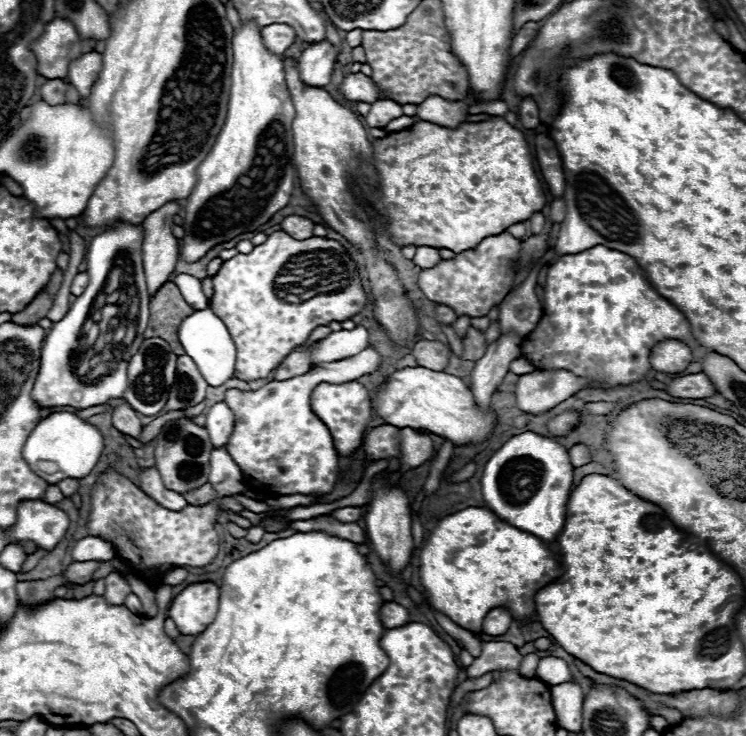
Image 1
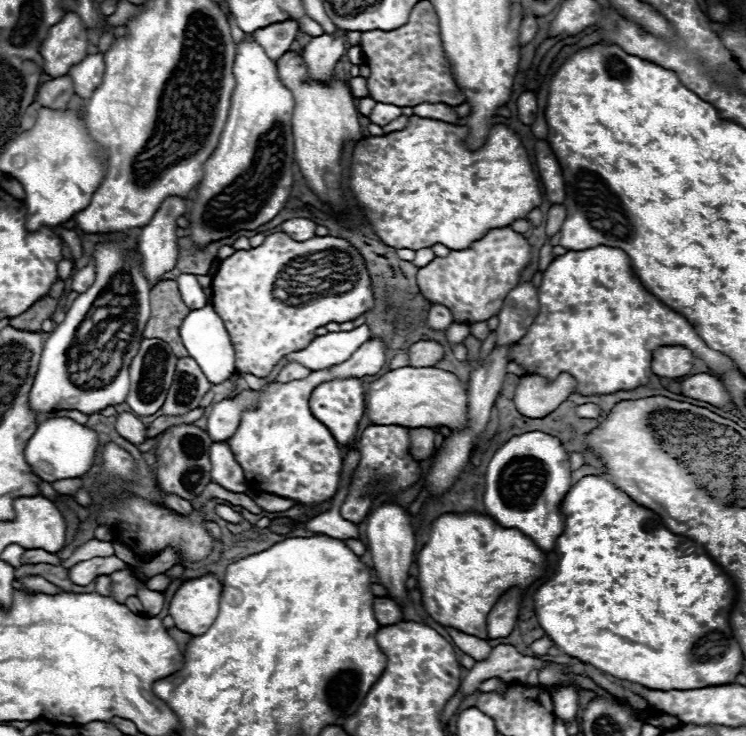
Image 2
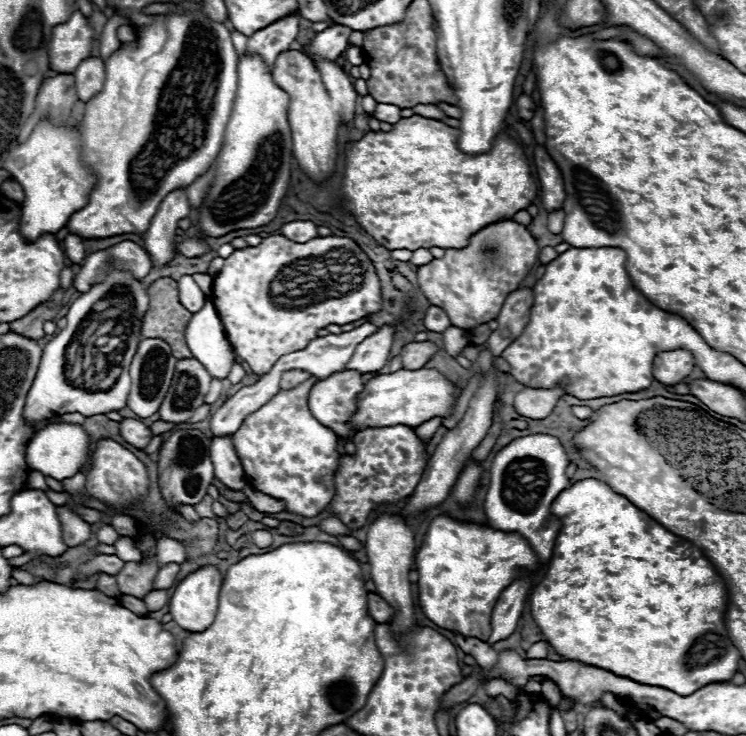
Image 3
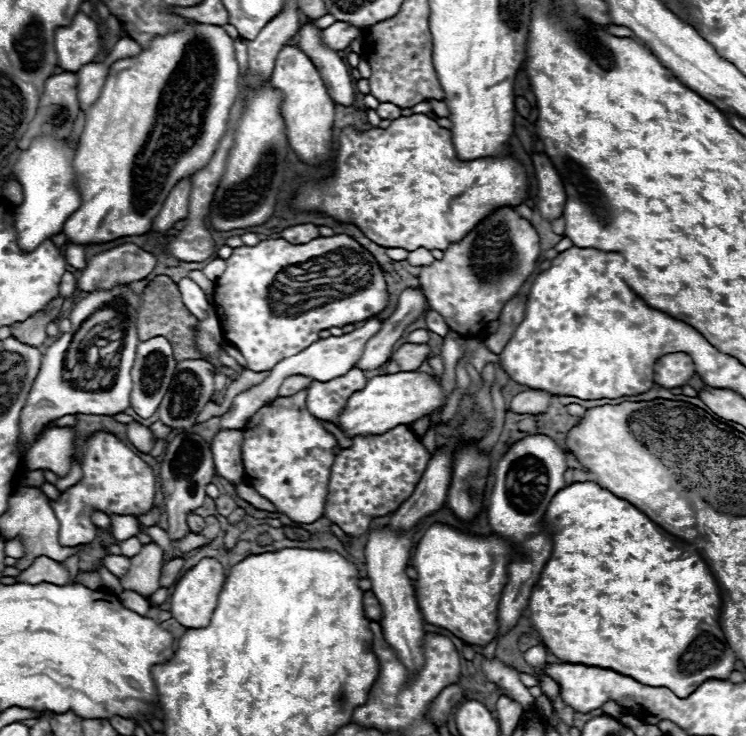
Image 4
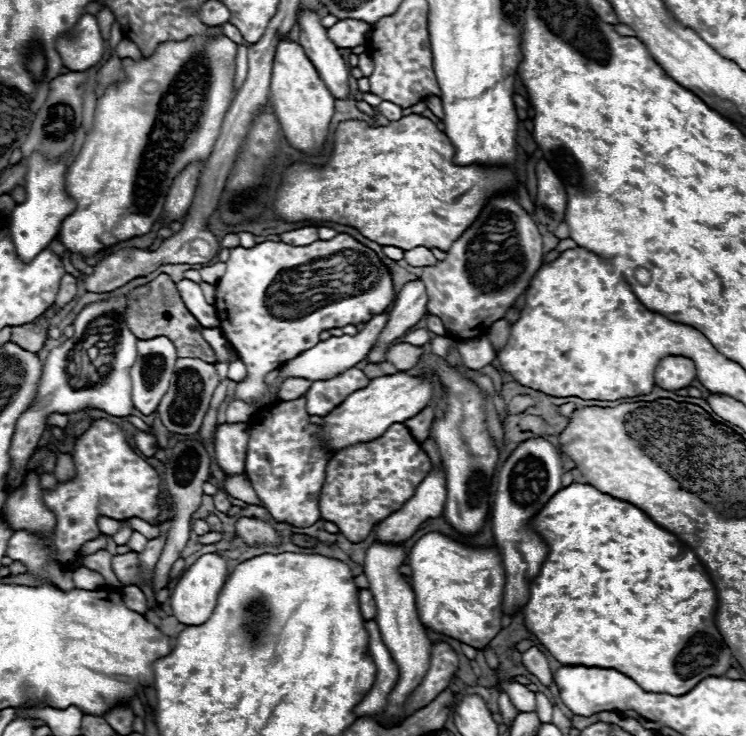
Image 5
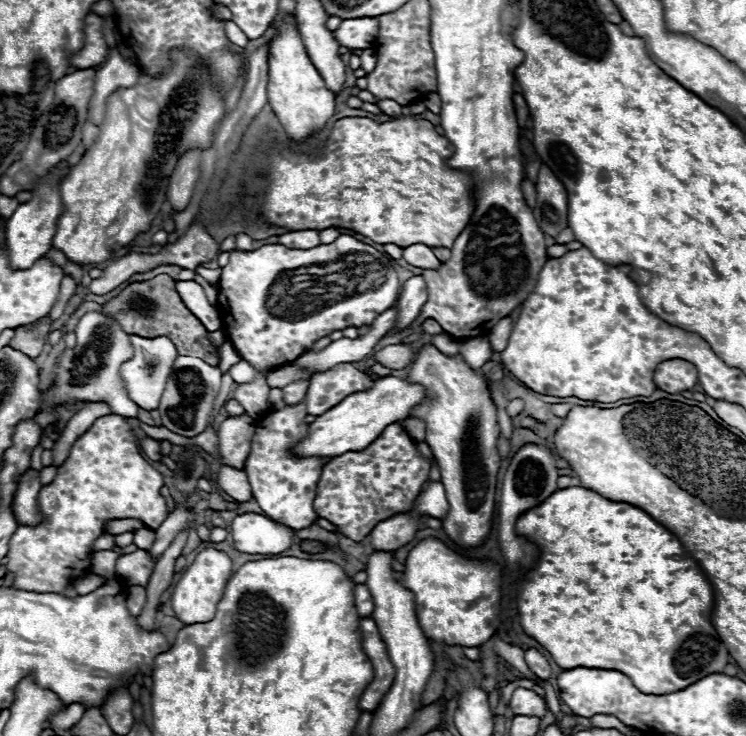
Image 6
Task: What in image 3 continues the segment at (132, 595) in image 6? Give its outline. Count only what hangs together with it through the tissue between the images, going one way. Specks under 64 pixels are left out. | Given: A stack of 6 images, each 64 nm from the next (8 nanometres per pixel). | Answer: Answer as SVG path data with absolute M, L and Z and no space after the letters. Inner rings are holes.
M122 594L122 596L120 596L120 604L126 606L128 610L132 610L132 612L138 614L138 616L146 616L146 614L148 614L148 608L146 608L144 600L140 600L140 598L136 598L136 596Z

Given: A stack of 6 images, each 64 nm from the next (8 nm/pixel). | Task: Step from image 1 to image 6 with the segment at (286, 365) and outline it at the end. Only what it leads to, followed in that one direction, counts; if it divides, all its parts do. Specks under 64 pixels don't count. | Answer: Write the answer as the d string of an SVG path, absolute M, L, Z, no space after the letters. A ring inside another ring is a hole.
M300 380L300 382L292 382L292 384L284 386L284 388L282 388L284 402L286 402L288 406L296 406L296 404L300 404L300 402L304 400L304 396L306 396L306 388L308 388L308 382L304 382L304 380Z

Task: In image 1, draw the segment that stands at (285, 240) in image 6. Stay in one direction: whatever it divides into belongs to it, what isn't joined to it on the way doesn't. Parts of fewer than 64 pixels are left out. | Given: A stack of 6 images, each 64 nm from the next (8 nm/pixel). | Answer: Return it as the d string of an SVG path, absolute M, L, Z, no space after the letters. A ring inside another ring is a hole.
M288 216L288 218L284 218L284 222L280 226L286 234L290 234L296 240L306 240L306 238L314 236L312 234L314 222L308 218L302 218L302 216Z

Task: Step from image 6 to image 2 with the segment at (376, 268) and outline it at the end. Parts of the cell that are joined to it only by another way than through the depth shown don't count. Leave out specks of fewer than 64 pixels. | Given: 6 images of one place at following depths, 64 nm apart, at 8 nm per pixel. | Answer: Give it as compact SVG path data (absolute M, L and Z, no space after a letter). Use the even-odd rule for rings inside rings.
M276 232L266 236L266 240L258 248L250 250L236 250L230 258L222 260L214 278L212 278L212 298L210 298L214 310L218 310L218 316L222 318L230 340L234 342L236 352L236 370L242 374L250 372L258 378L264 378L272 372L272 368L278 364L278 360L294 350L302 350L302 346L308 346L314 340L314 330L320 326L326 326L328 322L350 322L362 316L364 312L374 308L374 292L370 274L366 270L366 264L358 250L344 238L334 236L314 236L306 242L296 242L284 232ZM294 258L306 258L306 266L314 266L312 274L304 278L302 286L306 288L306 294L300 296L300 306L288 306L282 300L272 298L272 288L276 282L278 272Z

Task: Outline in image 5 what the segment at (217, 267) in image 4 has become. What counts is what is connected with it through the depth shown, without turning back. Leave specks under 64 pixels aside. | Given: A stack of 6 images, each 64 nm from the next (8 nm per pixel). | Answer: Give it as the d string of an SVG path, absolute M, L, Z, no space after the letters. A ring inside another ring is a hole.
M216 262L214 266L204 266L204 268L200 268L198 272L200 272L200 276L202 276L204 282L216 284L218 278L224 274L224 270L226 270L226 264L224 264L224 262Z

